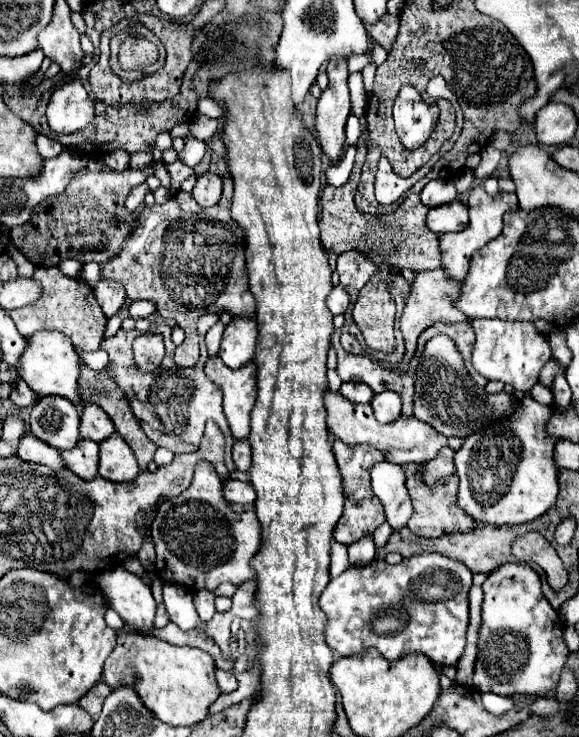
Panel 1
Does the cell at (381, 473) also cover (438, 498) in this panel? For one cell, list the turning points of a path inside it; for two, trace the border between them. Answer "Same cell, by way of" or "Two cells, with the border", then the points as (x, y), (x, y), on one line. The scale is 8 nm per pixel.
Two cells, with the border (407, 474), (407, 480), (405, 485), (408, 489), (408, 494), (410, 495), (410, 500), (413, 506), (412, 517), (408, 520), (407, 527)

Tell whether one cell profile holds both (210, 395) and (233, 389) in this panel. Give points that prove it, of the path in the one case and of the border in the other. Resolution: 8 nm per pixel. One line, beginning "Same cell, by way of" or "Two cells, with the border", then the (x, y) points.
Two cells, with the border (209, 357), (205, 363), (204, 370), (210, 377), (210, 380), (215, 382), (223, 392), (223, 411), (228, 419), (234, 440)

